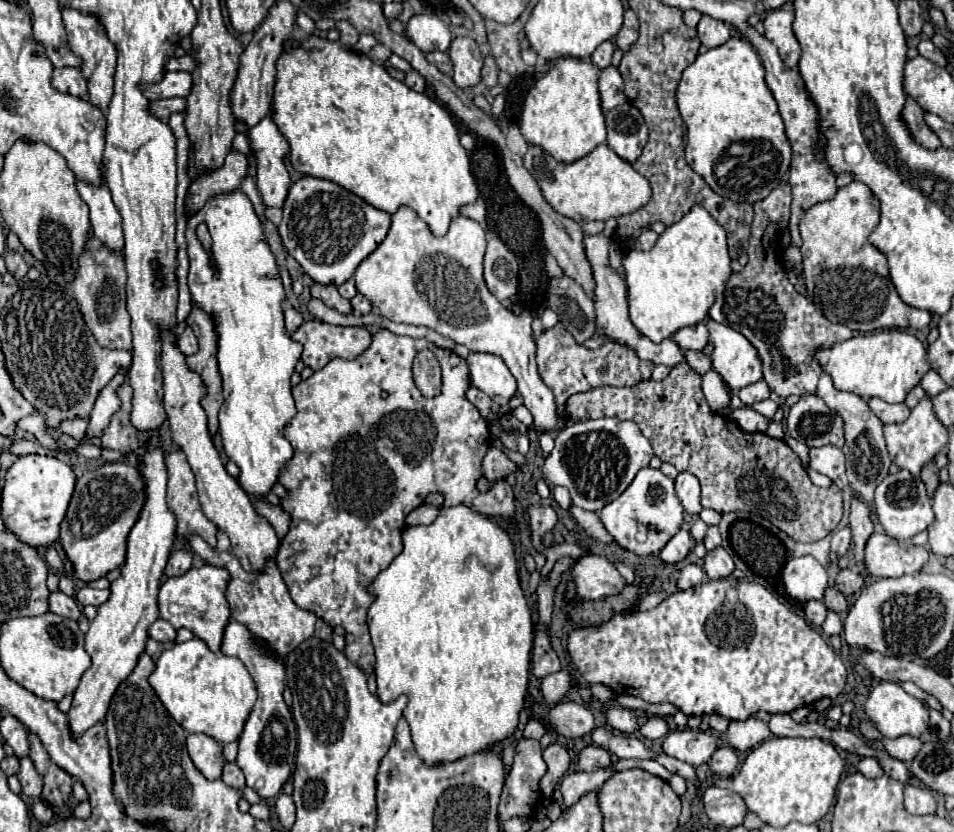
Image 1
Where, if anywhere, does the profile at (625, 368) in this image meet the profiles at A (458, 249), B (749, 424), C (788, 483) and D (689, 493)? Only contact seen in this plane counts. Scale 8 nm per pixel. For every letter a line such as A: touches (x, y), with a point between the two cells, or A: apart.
A: touches (543, 380)
B: apart
C: touches (600, 387)
D: apart

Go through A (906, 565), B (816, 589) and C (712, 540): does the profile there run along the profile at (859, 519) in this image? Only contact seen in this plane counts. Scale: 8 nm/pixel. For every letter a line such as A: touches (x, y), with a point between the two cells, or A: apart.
A: touches (865, 546)
B: apart
C: apart

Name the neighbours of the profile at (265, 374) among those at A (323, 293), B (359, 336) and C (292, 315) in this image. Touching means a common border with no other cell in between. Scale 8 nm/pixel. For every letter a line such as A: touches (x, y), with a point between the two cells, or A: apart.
A: apart
B: touches (299, 343)
C: touches (284, 322)

